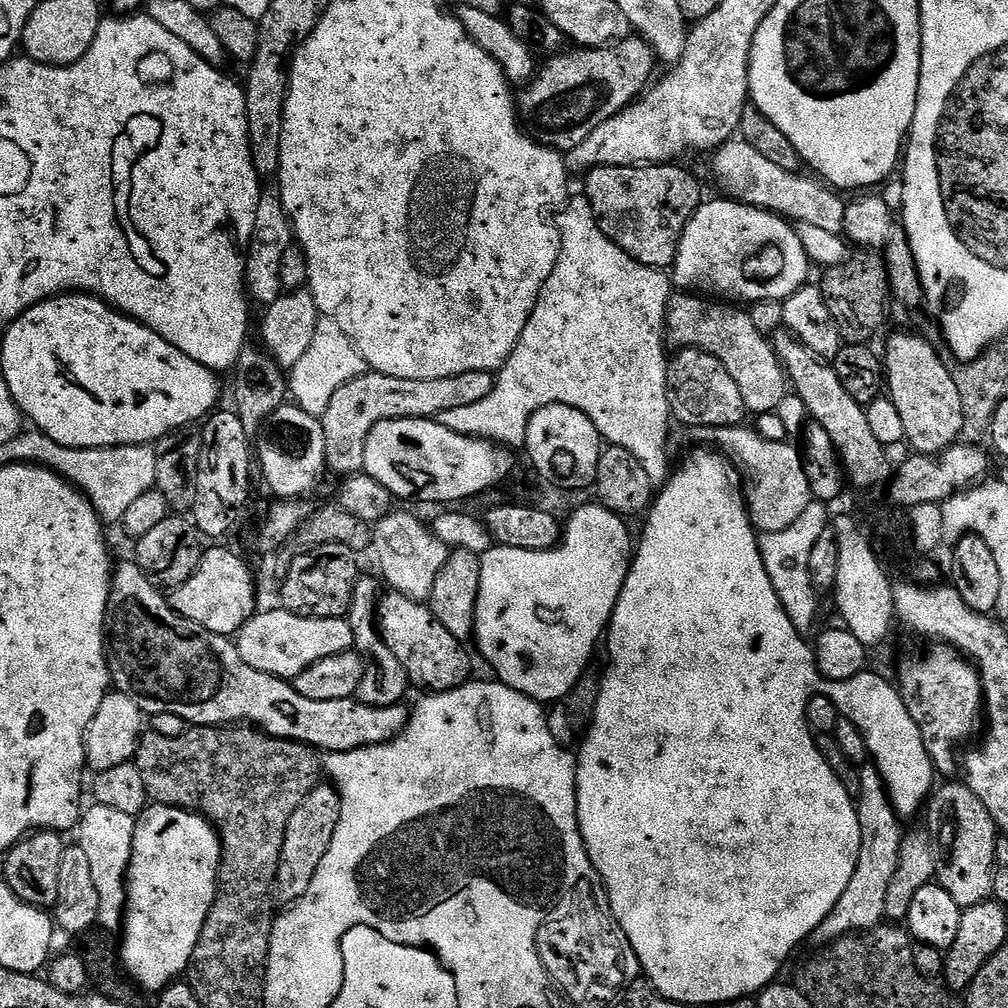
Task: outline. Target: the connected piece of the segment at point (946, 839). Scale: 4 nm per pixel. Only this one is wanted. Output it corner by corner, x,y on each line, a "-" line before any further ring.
948,782
945,788
937,787
934,795
927,801
926,813
928,812
928,825
926,831
932,839
932,848
936,852
936,879
935,883
942,886
942,890
946,890
946,894
950,894
950,898
954,898
954,902
958,902
961,910
973,908
982,902
992,899
992,887
994,886
994,852
996,850
996,842
998,839
998,829
994,818
990,818
990,810
986,810
986,806
982,806
982,798
978,798
978,794
974,794
974,790
968,788
967,783
952,784
956,782

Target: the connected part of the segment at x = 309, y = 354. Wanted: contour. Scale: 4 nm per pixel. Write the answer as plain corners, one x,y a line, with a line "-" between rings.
321,320
315,327
314,339
310,349
296,363
288,376
289,393
293,401
314,417
323,417
329,408
329,400
338,389
346,382
353,381
358,376
363,376
368,370
367,364
362,359
360,352
342,333
342,328
329,320

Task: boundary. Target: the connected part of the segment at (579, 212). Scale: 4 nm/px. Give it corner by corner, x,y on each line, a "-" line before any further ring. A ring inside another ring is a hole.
583,194
573,195
569,199
558,217
558,227
560,229
558,262
554,266
550,278
546,278
546,286
542,286
538,302
530,314
530,322
526,322
526,330
522,330
522,338
518,338
518,346
514,346
508,361
504,363
503,368
495,373
496,385
492,387
486,398
482,398
482,402
477,402
475,406
459,408
459,410
446,410
446,414
438,417
439,422
442,426
446,426
463,436
476,436
479,440
488,440
509,450
517,450
516,448
520,450
524,448
524,439
526,438
526,430
530,426
530,418
534,418
534,414
538,410
551,404
573,404
575,408
584,411
586,418
590,418
590,422
594,422
594,426
600,432
601,441
607,442
613,448
630,450
630,454
634,454
634,458
638,458
638,462
642,462
642,467
646,469
646,474
650,477
653,486
663,486
668,483
670,475
670,467
668,468
668,424
670,425
672,420
672,411
668,405
669,357
664,356
664,348
666,349
668,302
674,295
673,281
667,271
651,268
634,258
630,258
630,254
626,254
613,240
606,238
606,234
602,234
602,230
594,218
594,210
590,206
588,197

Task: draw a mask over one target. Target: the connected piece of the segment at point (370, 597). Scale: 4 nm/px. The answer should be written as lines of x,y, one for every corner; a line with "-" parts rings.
364,574
357,579
352,595
352,604
348,608
346,619
350,630
354,630
355,651
364,657
364,673
362,674
362,682
358,682
355,699
361,700
366,706
385,708
401,703
405,699
404,695
410,692
410,685
406,670
402,670
402,662
398,662
398,658
394,658
394,654
390,654
386,642
380,636
376,606
380,603
382,584
375,575
373,576

